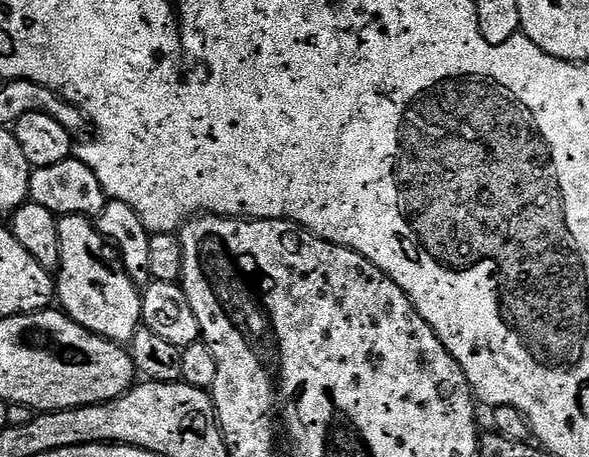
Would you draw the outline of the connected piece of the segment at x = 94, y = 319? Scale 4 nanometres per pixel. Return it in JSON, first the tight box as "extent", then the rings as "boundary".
{"extent":[55,216,142,344],"boundary":[[[62,216],[57,221],[60,266],[55,276],[55,296],[66,315],[89,332],[113,343],[127,344],[142,323],[141,292],[126,274],[113,246],[98,234],[86,216]]]}

